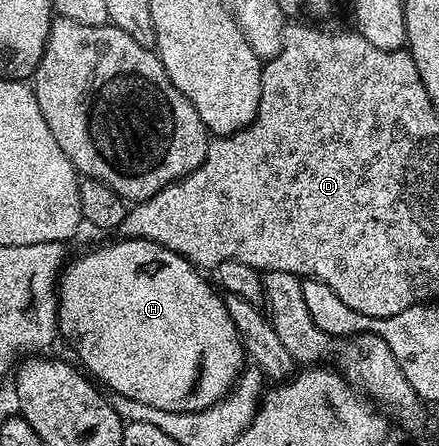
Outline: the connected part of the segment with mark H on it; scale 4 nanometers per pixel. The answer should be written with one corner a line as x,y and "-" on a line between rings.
118,238
116,242
109,243
106,247
97,247
79,259
73,260
72,258
65,265
61,272
57,292
57,325
60,334
66,335
70,345
77,350
77,355
81,358
82,363
80,366
98,384
103,383
110,387
108,390
112,394
131,397
131,401
143,401
143,405
151,405
155,409
167,409
168,411
202,411
215,406
233,388
238,375
241,374
247,363
247,352
241,345
241,338
237,336
237,330
231,321
231,313
227,313
224,298
219,294
218,288
210,280
209,284
201,276
204,274
192,263
188,263
184,257
175,254
174,251
168,251
166,247
160,247
157,243
152,243
149,239

